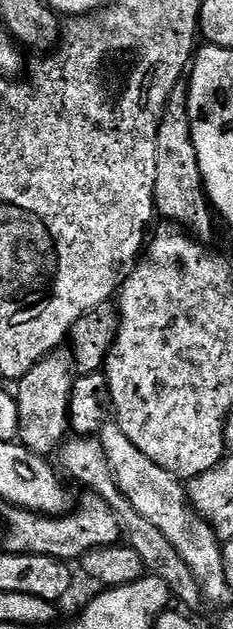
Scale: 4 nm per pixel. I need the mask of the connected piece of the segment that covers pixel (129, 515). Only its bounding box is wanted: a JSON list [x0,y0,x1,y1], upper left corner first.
[59,437,202,606]

